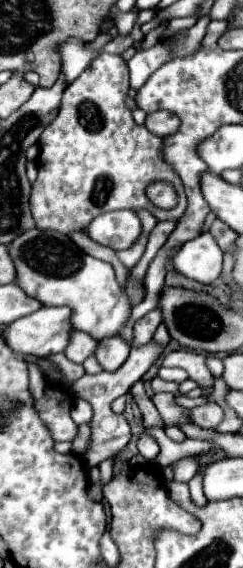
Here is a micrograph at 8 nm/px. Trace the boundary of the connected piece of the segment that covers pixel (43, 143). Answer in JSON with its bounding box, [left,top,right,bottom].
[31,55,187,233]

